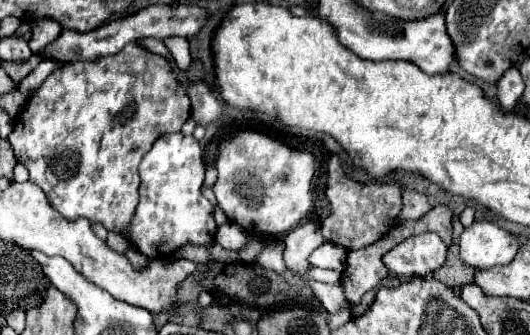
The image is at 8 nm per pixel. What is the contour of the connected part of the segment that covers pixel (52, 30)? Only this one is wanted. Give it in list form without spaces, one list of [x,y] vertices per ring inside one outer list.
[[[42,18],[34,22],[32,27],[32,38],[29,40],[29,47],[33,53],[38,53],[44,44],[50,44],[58,38],[62,26],[52,18]]]

